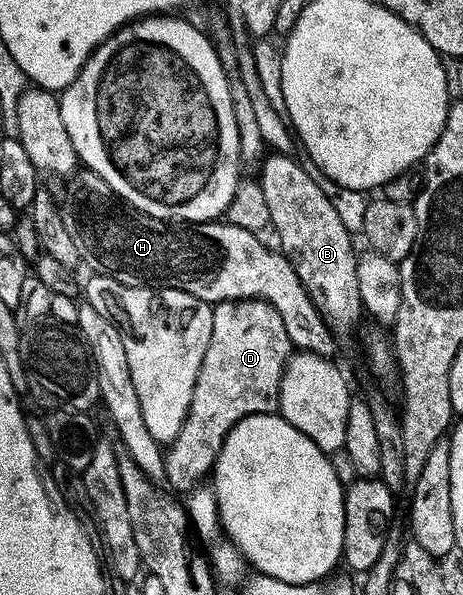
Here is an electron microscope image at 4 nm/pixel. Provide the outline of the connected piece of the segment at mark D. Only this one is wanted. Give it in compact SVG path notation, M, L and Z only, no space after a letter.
M236 301L233 303L220 303L215 307L215 316L213 317L213 337L209 341L209 349L205 353L205 361L201 365L201 373L197 377L197 385L193 389L193 403L189 405L189 417L185 421L185 425L181 429L181 433L177 437L177 441L170 444L169 450L166 452L167 461L167 477L166 482L172 483L177 490L182 493L190 493L204 482L203 479L212 474L215 469L215 463L221 457L221 449L225 449L225 441L229 437L229 433L233 433L233 429L241 421L245 421L254 415L274 415L280 410L280 387L282 385L283 373L287 368L287 362L293 355L293 348L289 341L289 333L285 321L281 317L281 313L274 307L264 301Z

